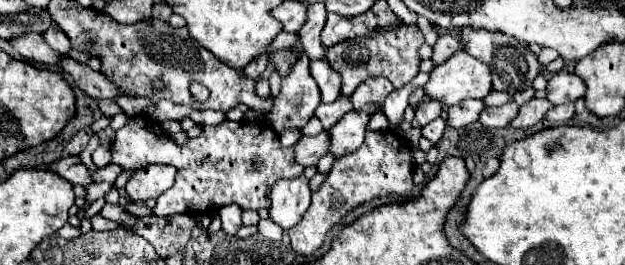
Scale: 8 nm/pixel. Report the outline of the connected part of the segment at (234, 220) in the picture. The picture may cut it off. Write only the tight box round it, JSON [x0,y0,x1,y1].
[219,205,241,235]

